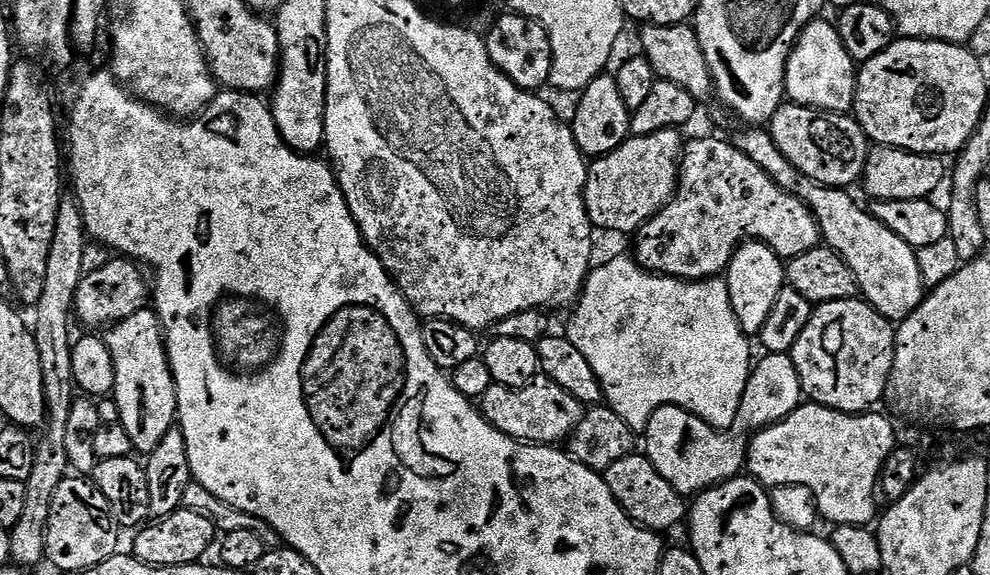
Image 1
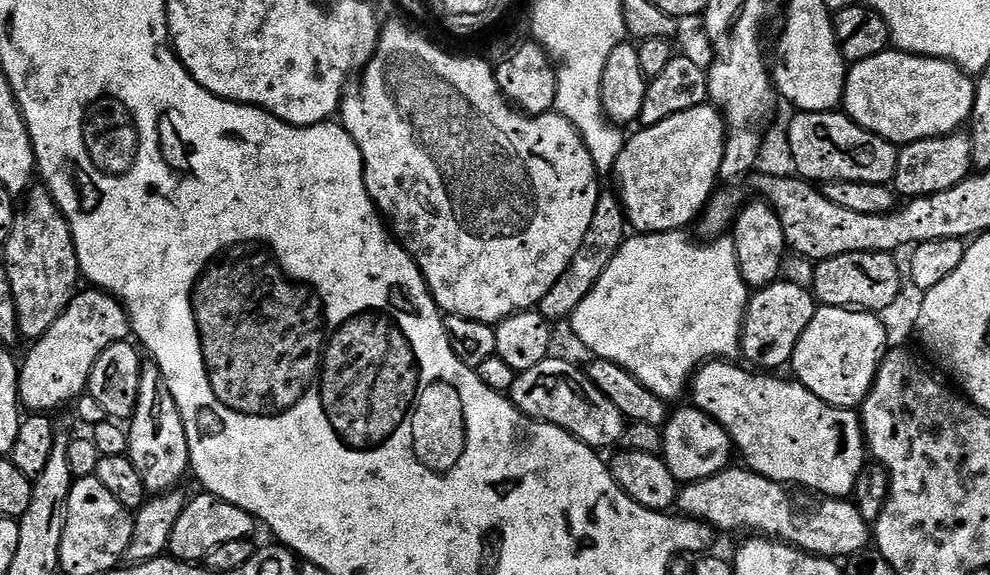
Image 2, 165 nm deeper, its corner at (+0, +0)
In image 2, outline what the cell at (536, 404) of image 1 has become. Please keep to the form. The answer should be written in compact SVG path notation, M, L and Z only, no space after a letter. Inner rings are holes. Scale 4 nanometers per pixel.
M549 358L519 373L510 393L512 405L531 420L545 420L566 430L591 448L605 450L623 441L627 421L614 402L610 401L594 382L587 378L585 369L575 368L568 360Z

